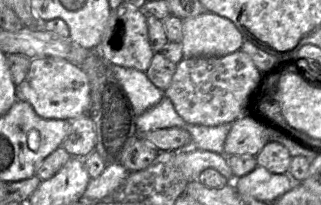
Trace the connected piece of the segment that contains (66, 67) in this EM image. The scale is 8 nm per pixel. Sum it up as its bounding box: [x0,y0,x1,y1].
[17,57,90,121]

